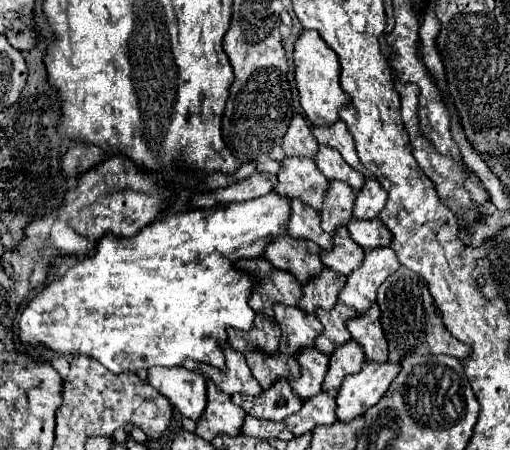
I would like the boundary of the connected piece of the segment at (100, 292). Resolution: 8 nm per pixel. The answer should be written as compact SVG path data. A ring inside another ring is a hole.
M274 192L260 196L256 200L246 200L246 202L236 202L236 204L218 204L214 208L204 208L204 210L186 210L186 212L178 212L172 216L164 216L156 222L152 222L150 226L146 226L144 230L140 230L136 236L132 238L122 238L122 236L114 236L112 232L106 232L96 246L96 252L80 258L76 266L68 268L66 274L58 280L54 280L52 284L48 284L22 312L20 316L20 342L32 348L46 348L52 350L60 356L64 354L86 354L96 358L102 366L106 366L112 374L122 374L122 372L138 372L140 368L150 368L150 366L182 366L182 362L186 358L192 358L196 362L204 362L204 364L212 364L216 368L224 368L224 352L222 352L222 344L226 342L226 328L234 326L238 330L250 330L254 326L254 310L248 306L248 296L250 296L250 286L254 286L254 278L234 270L234 262L240 258L260 258L262 256L262 248L270 242L272 236L278 234L286 234L286 220L288 220L288 198L282 198Z

